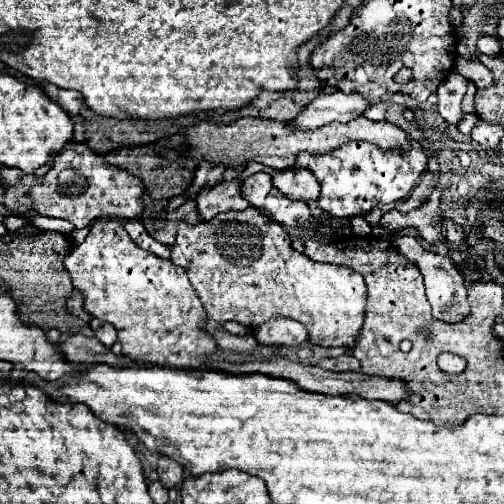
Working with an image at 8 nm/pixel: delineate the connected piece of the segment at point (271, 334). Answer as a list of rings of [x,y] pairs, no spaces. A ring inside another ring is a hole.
[[[287,317],[269,319],[267,323],[255,327],[253,335],[261,345],[271,345],[271,347],[281,347],[281,345],[297,347],[307,341],[307,329],[299,321]]]

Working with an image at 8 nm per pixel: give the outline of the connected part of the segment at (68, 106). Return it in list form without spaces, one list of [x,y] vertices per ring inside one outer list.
[[[59,89],[59,99],[57,103],[69,113],[69,115],[77,115],[79,109],[83,107],[83,97],[79,91],[73,89]]]

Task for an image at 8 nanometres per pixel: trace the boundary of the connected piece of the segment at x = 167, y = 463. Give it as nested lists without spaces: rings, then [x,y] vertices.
[[[161,455],[157,461],[157,473],[159,473],[159,481],[167,489],[171,489],[183,481],[183,467],[179,463],[175,463],[173,459],[167,459],[165,455]]]

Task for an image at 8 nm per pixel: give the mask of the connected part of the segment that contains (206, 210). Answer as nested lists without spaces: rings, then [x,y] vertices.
[[[229,181],[229,183],[219,183],[215,187],[203,189],[197,197],[197,211],[199,217],[203,221],[209,221],[211,217],[215,217],[217,213],[223,211],[243,211],[247,207],[251,207],[243,197],[241,197],[241,185],[237,181]]]

